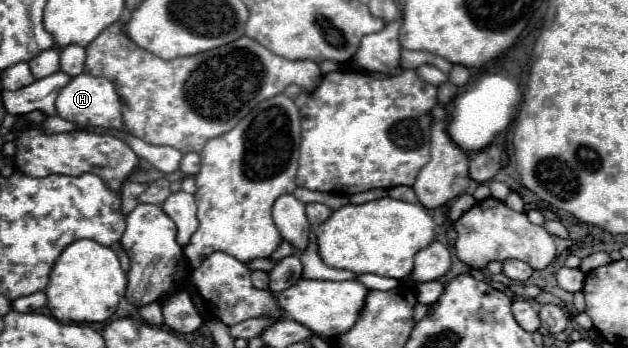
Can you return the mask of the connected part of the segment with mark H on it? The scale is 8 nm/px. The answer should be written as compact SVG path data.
M78 74L74 76L58 94L56 98L56 110L58 116L70 122L76 122L80 128L84 126L104 126L104 128L118 128L124 130L122 126L122 116L120 116L120 98L114 88L114 84L106 78L96 78L90 74Z

